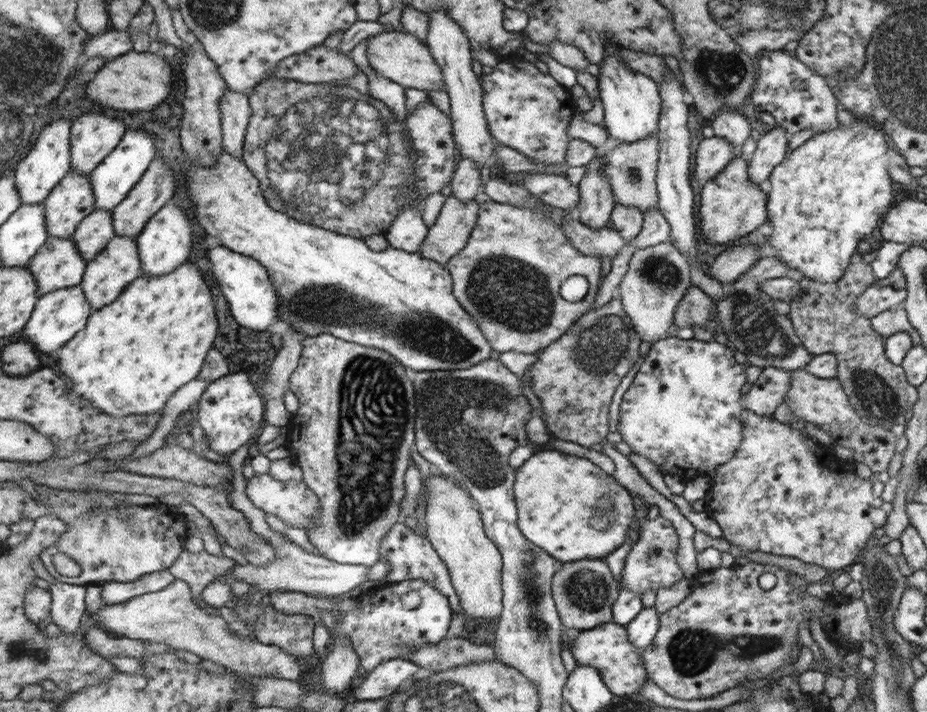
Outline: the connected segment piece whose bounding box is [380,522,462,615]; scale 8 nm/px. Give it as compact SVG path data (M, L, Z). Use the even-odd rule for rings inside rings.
M409 522L403 524L394 524L388 531L383 541L380 543L381 560L387 560L391 565L389 573L383 578L387 584L401 582L403 580L425 580L428 584L433 585L443 596L446 596L448 605L454 613L461 615L460 599L456 595L456 589L453 588L452 582L449 582L447 566L443 566L443 561L439 554L432 547L430 542L415 532Z

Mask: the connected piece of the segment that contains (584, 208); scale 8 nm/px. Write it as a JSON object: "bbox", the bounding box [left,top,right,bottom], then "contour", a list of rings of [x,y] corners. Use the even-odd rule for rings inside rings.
{"bbox":[575,157,613,229],"contour":[[[593,157],[578,182],[579,200],[575,218],[592,229],[605,227],[611,218],[613,196],[606,174],[602,171],[602,157]]]}

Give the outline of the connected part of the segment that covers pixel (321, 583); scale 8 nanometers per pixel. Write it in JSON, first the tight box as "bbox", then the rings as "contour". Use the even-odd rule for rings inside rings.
{"bbox":[227,432,368,598],"contour":[[[257,432],[257,436],[253,436],[253,439],[255,439],[253,442],[249,441],[245,446],[241,446],[239,450],[231,453],[227,462],[233,468],[233,484],[231,484],[232,489],[229,492],[229,497],[231,507],[246,514],[246,517],[250,520],[252,529],[259,536],[265,537],[265,540],[275,548],[278,557],[273,562],[264,566],[255,566],[249,562],[246,565],[235,566],[229,578],[249,584],[251,587],[247,595],[254,595],[259,598],[268,597],[272,594],[273,590],[284,593],[293,591],[317,594],[317,596],[336,596],[345,594],[355,588],[355,586],[363,584],[366,581],[365,575],[367,575],[368,569],[366,566],[341,564],[323,555],[313,555],[306,552],[301,546],[291,542],[285,533],[281,534],[271,530],[267,523],[267,513],[263,509],[257,508],[254,502],[246,495],[245,488],[247,480],[242,475],[242,465],[247,462],[253,452],[253,445],[257,442],[257,438],[261,434],[262,432]],[[261,592],[268,592],[268,594],[260,595]]]}

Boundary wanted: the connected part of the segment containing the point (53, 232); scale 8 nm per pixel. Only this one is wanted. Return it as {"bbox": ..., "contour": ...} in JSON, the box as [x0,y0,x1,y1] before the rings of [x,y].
{"bbox":[45,171,96,237],"contour":[[[69,171],[45,200],[50,236],[73,237],[77,227],[96,209],[92,178]]]}

